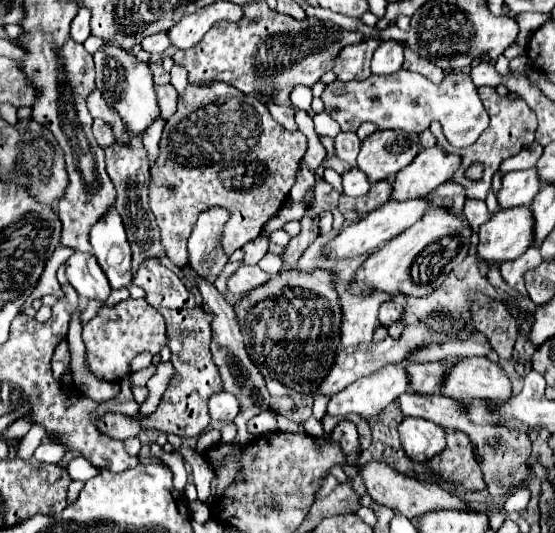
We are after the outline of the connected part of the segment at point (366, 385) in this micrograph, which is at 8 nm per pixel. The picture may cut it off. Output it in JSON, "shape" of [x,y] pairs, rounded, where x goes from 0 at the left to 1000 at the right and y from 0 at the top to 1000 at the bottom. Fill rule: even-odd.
{"shape":[[[692,687],[663,709],[641,713],[634,724],[602,739],[591,754],[591,777],[641,773],[656,784],[677,780],[688,765],[710,754],[735,732],[735,698],[728,687]]]}

